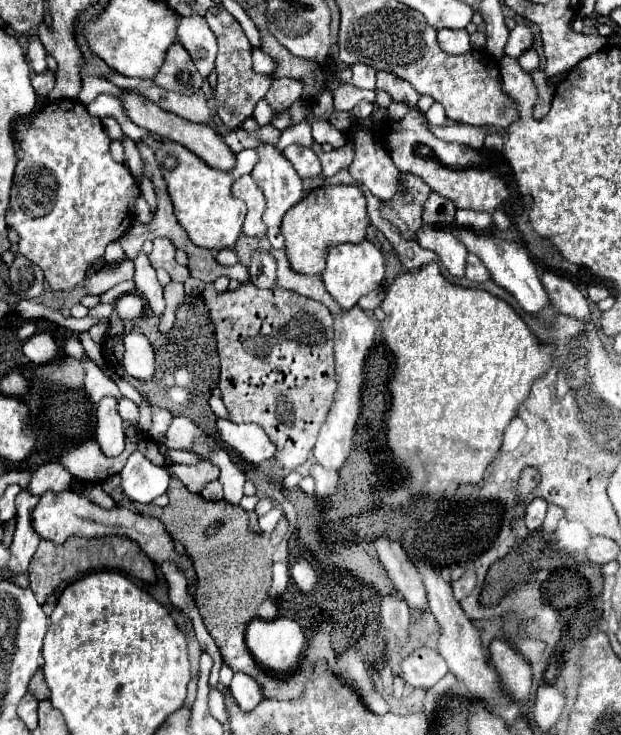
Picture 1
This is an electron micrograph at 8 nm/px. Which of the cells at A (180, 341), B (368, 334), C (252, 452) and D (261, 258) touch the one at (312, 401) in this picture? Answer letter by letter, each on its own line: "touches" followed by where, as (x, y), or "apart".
A: touches (214, 336)
B: touches (334, 369)
C: touches (263, 431)
D: touches (260, 287)

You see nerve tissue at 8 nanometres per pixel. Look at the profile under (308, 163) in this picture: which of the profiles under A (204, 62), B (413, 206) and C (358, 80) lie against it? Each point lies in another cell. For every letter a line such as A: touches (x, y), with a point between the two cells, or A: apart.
A: apart
B: apart
C: apart

